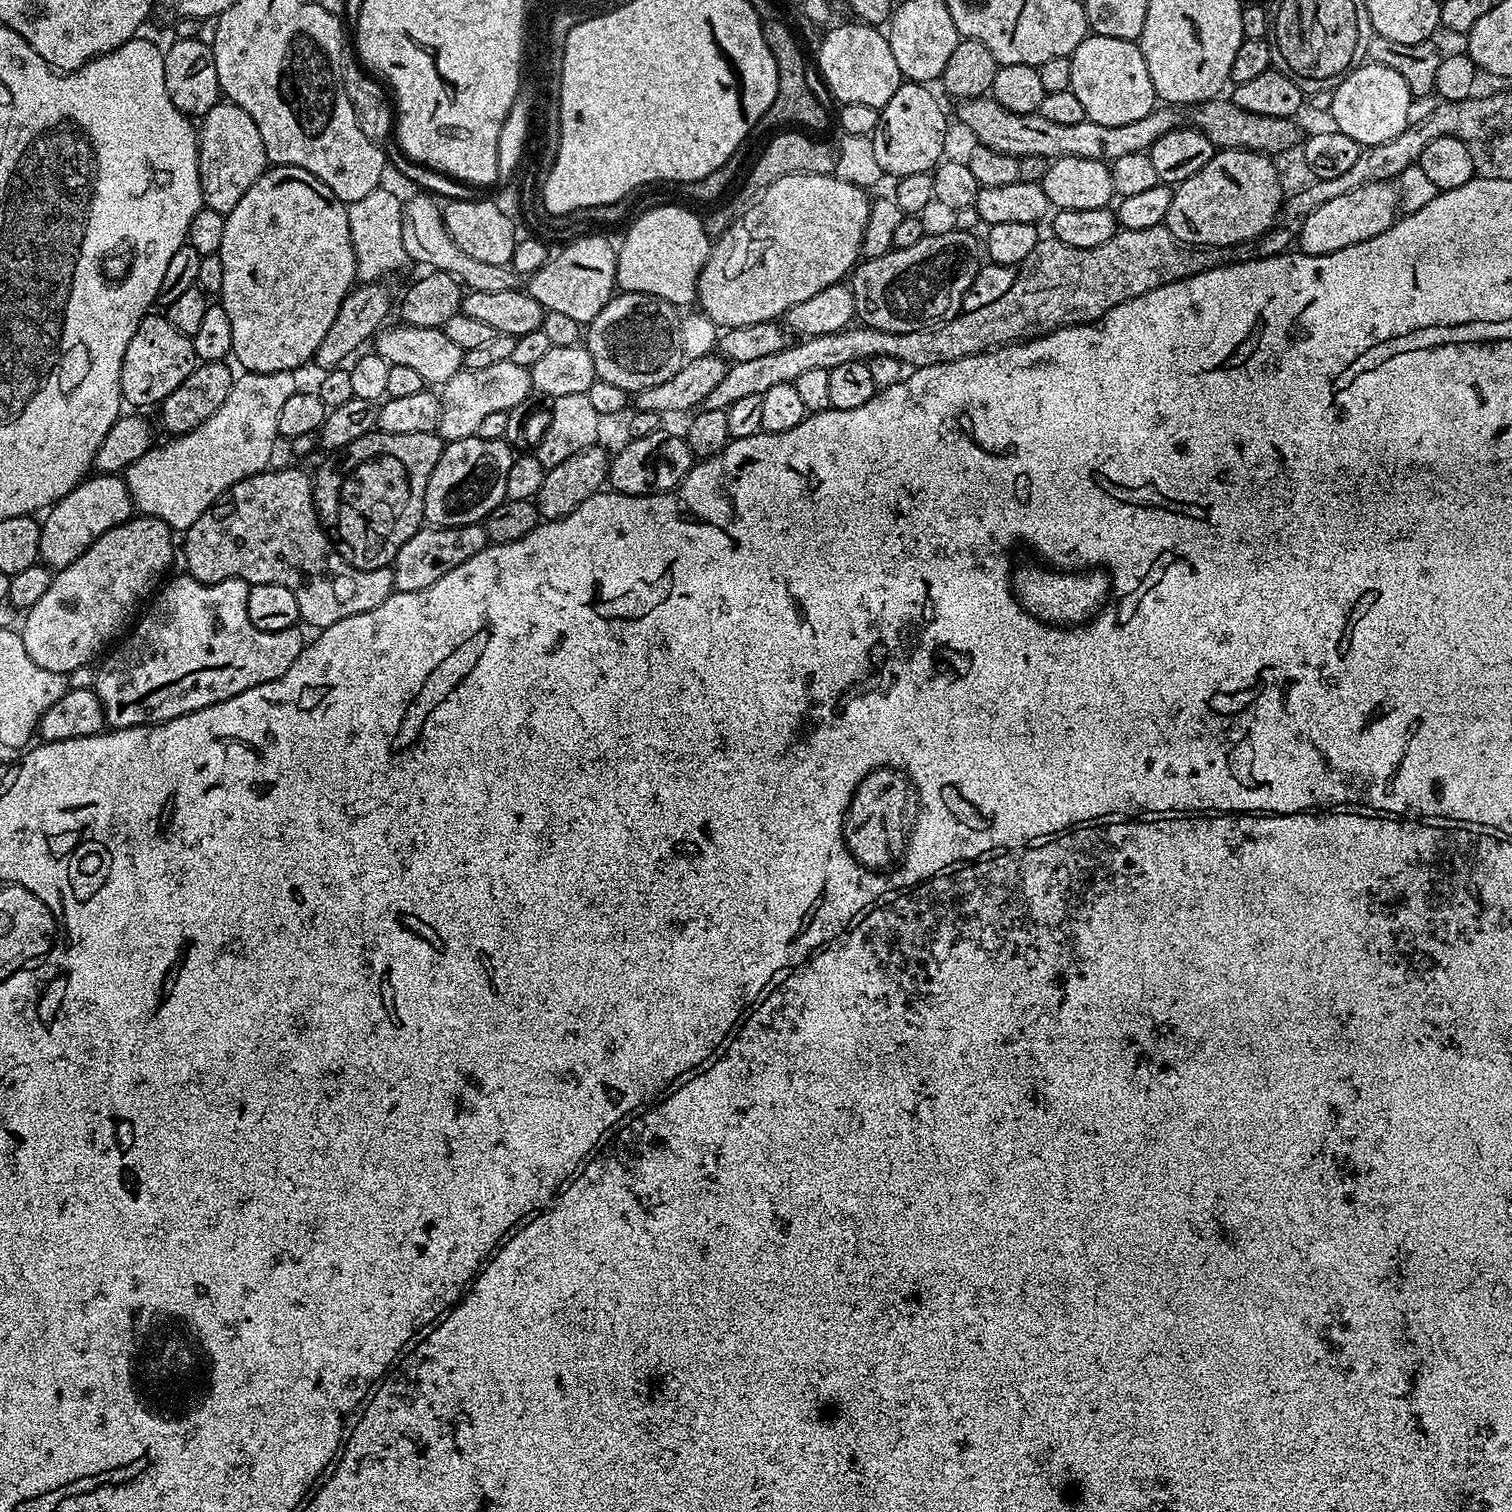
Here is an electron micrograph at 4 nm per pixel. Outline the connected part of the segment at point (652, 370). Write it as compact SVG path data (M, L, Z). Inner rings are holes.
M625 291L613 295L586 325L584 347L594 361L597 379L635 394L672 378L684 361L680 317L677 305L657 296Z

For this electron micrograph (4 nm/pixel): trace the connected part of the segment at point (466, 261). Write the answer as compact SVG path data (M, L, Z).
M419 192L412 200L403 205L402 242L409 261L418 262L425 268L450 273L459 278L471 291L487 292L520 288L522 278L509 265L493 266L490 263L471 259L458 247L445 228L443 209L431 195Z

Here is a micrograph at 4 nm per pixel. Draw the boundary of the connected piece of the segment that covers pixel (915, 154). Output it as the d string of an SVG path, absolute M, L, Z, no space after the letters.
M915 82L901 83L900 88L894 90L894 98L890 98L890 102L886 102L886 106L880 109L878 126L872 131L871 137L874 142L874 155L878 157L878 166L882 166L882 170L889 177L899 178L932 172L945 155L943 152L944 143L948 140L948 120L930 89L931 87Z

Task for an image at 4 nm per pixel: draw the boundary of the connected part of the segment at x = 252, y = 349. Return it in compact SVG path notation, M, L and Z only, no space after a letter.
M282 164L265 170L254 182L254 186L250 186L250 190L246 190L246 194L242 194L242 198L238 198L238 206L234 206L234 210L226 213L224 221L226 230L222 230L222 246L218 253L222 262L222 290L218 294L218 300L224 305L226 318L230 318L230 330L234 334L232 343L234 360L241 364L241 369L244 372L291 372L299 369L299 364L304 364L307 360L309 363L315 357L322 338L326 338L326 330L330 330L342 302L358 280L356 255L350 242L348 205L336 197L334 190L330 190L330 186L326 186L326 182L314 178L314 174L310 174L310 170Z

